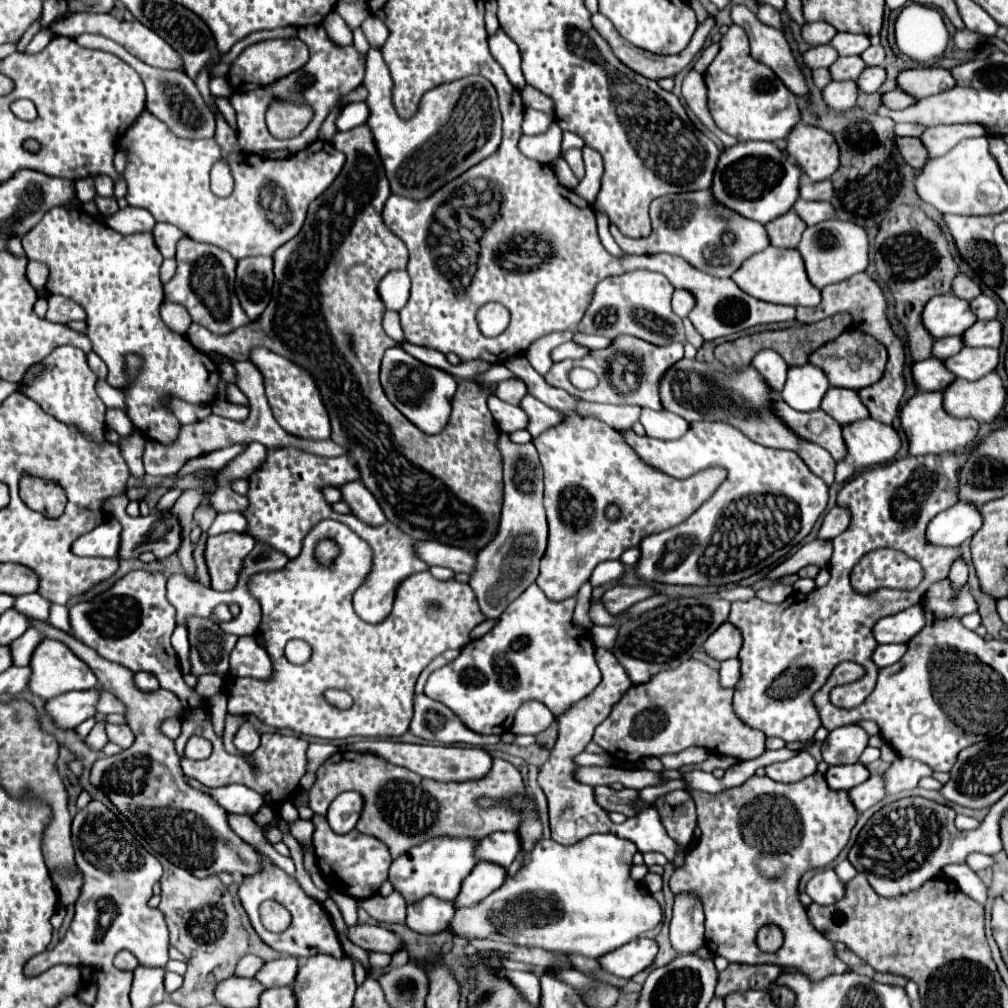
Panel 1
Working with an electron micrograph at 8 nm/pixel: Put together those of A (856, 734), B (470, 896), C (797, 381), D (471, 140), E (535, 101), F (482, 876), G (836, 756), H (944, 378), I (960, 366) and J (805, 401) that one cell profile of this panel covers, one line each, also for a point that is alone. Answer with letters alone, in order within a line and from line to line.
A G
B F
C J
D
E
H
I

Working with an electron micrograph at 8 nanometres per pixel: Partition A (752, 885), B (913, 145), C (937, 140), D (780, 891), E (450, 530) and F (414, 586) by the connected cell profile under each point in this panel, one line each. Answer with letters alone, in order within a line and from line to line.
A D
B
C
E
F

